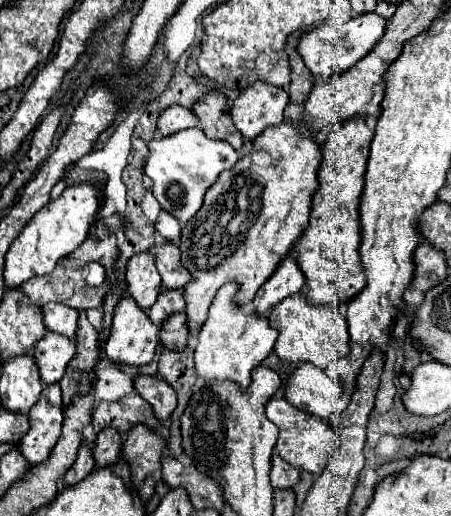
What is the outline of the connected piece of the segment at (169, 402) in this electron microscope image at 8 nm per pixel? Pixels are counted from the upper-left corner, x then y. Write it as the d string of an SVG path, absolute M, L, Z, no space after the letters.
M135 375L133 385L135 385L137 393L153 405L155 417L161 423L167 423L169 415L173 413L173 409L177 405L173 387L169 383L165 383L163 379L159 379L157 375Z

